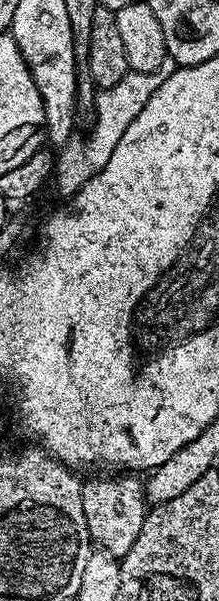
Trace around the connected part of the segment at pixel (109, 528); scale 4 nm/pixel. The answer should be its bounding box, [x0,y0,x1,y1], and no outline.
[81,474,147,557]

